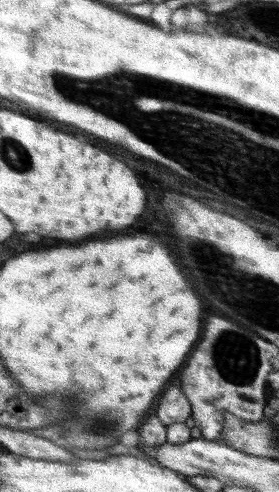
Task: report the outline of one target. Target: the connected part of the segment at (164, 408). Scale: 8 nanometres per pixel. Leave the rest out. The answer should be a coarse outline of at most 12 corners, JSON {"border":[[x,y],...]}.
{"border":[[179,380],[165,391],[157,417],[163,425],[185,422],[192,406]]}

